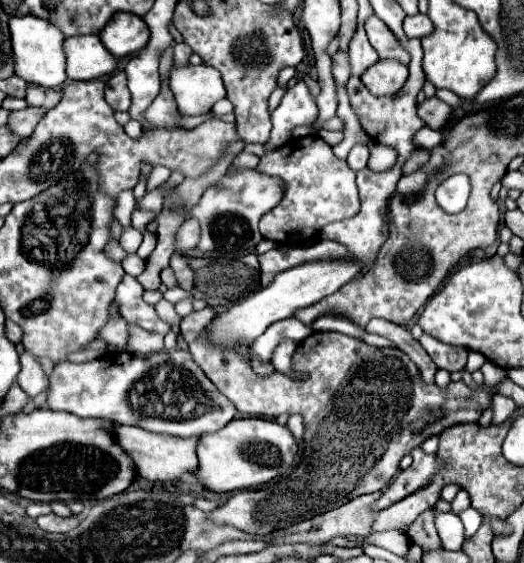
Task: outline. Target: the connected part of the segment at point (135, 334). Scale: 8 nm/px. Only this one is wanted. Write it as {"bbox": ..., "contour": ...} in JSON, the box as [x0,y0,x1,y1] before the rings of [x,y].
{"bbox":[125,325,163,355],"contour":[[[129,325],[129,347],[125,347],[125,349],[131,353],[137,353],[137,355],[147,355],[153,351],[159,351],[159,349],[163,349],[163,335],[145,331],[137,325]]]}

